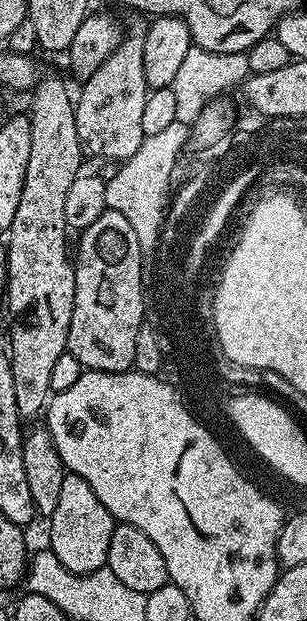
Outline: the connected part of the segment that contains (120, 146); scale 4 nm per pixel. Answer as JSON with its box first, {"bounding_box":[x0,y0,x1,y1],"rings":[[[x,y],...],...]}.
{"bounding_box":[74,17,148,161],"rings":[[[142,17],[134,19],[125,28],[124,34],[118,41],[118,47],[108,59],[81,84],[82,92],[77,92],[74,104],[76,117],[76,137],[80,137],[80,145],[87,156],[95,155],[101,161],[121,161],[132,157],[136,149],[140,149],[142,140],[148,134],[146,127],[146,94],[148,88],[144,81],[144,33],[147,20]]]}

